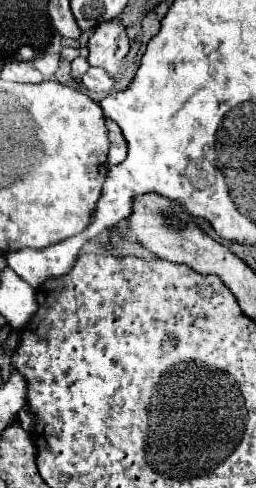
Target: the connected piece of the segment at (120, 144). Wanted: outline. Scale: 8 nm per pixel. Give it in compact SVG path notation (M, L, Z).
M106 118L106 128L108 128L108 138L110 138L108 164L110 164L110 166L116 166L116 164L120 164L120 162L126 160L128 146L126 146L126 140L124 140L120 128L118 128L110 118Z

